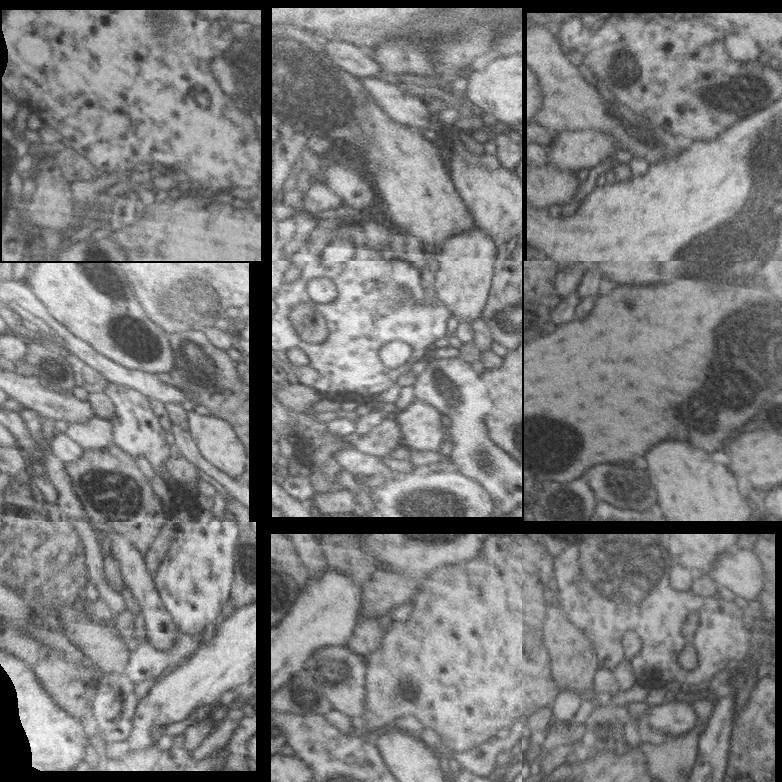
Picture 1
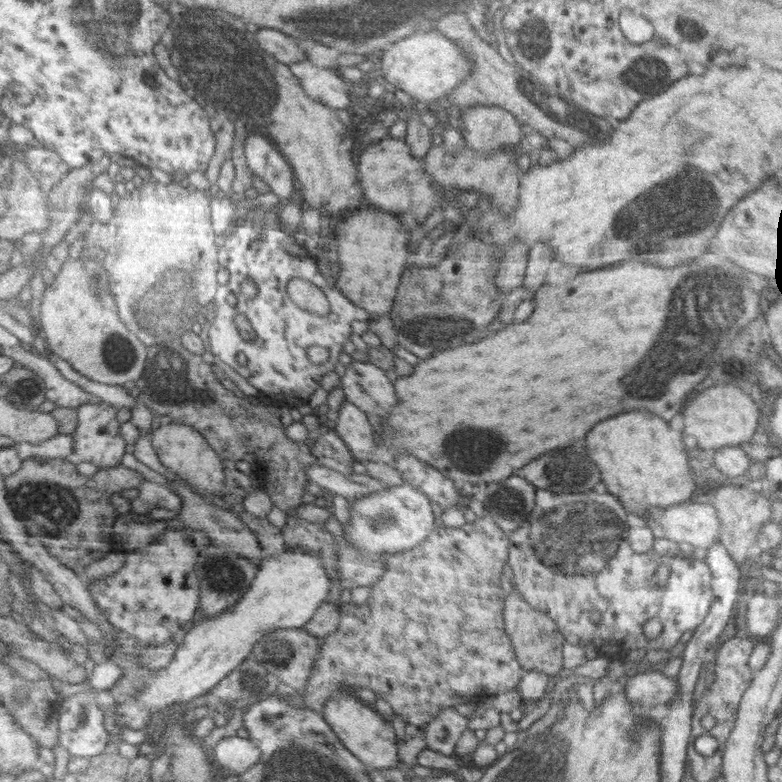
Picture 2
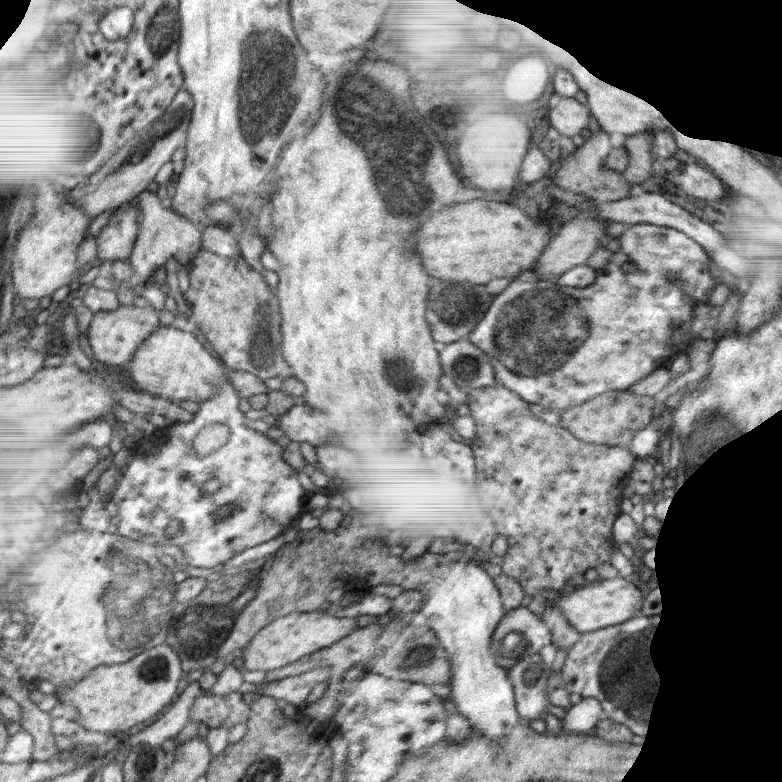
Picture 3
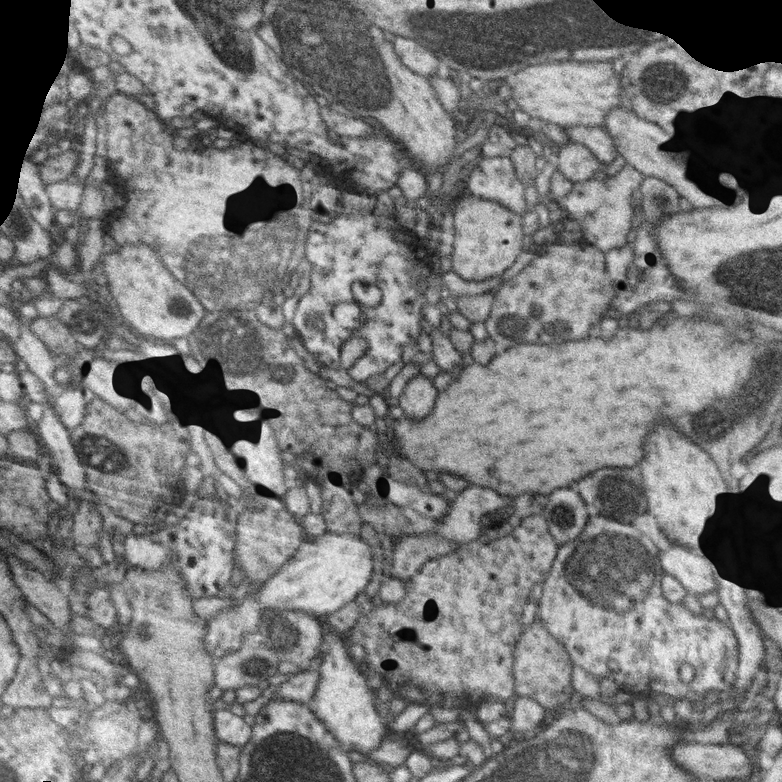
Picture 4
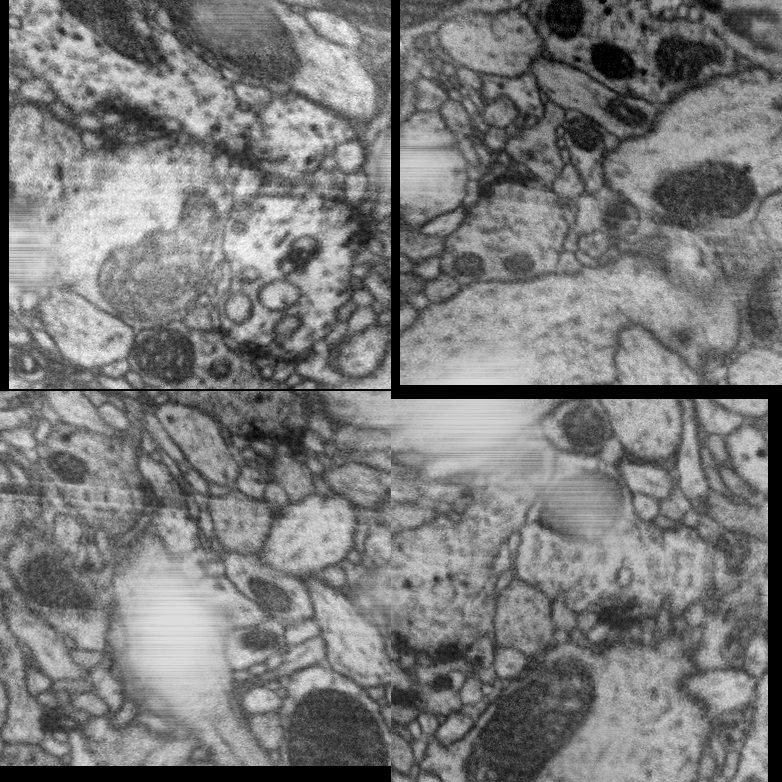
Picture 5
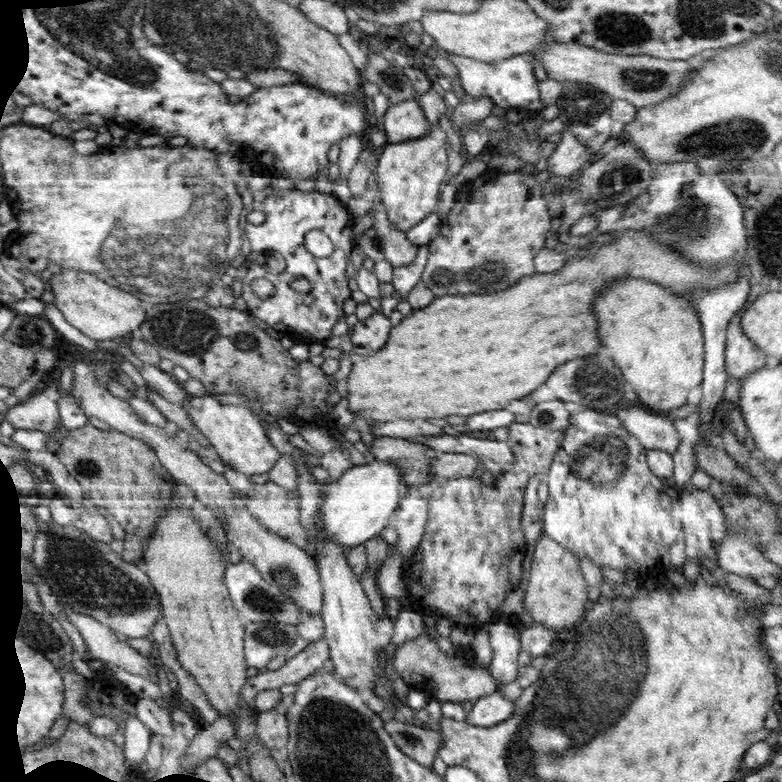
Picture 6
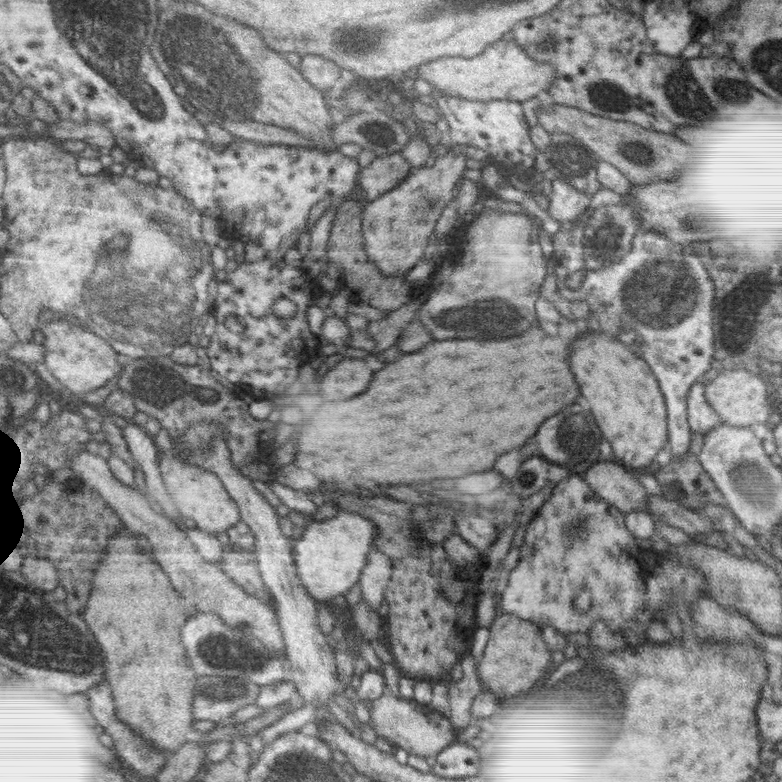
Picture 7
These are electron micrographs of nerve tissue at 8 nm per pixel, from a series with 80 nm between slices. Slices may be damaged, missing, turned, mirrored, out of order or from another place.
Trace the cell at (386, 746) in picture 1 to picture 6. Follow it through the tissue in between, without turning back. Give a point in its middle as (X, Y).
(354, 636)

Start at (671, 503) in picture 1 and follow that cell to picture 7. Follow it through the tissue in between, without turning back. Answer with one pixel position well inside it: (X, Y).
(627, 400)

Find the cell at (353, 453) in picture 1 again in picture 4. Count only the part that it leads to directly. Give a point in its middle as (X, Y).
(421, 499)

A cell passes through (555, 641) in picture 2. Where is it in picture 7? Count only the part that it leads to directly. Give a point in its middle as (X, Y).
(514, 661)

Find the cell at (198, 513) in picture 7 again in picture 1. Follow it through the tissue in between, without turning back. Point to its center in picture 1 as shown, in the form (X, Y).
(215, 437)

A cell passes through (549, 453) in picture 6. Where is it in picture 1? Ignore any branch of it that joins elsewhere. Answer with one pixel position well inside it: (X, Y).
(488, 648)

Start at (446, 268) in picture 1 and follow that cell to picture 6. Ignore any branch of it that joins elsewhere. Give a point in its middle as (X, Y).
(409, 178)

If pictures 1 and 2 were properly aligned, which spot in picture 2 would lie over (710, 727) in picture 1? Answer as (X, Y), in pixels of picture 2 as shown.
(674, 694)

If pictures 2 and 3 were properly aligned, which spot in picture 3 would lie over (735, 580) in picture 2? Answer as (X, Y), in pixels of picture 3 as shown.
(661, 201)

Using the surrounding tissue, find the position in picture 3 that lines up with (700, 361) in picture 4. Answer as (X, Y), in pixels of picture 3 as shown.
(329, 184)

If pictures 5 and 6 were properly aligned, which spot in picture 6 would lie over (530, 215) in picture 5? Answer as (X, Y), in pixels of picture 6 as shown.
(505, 217)

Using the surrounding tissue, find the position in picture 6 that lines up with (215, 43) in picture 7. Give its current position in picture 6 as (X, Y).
(210, 0)

